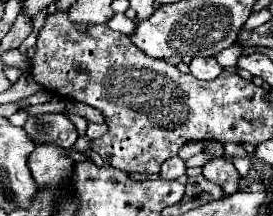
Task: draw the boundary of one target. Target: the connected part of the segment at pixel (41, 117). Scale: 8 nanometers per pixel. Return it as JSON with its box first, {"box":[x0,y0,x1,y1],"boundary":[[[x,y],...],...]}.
{"box":[24,114,78,148],"boundary":[[[38,114],[30,116],[24,124],[24,130],[28,132],[30,140],[56,144],[62,148],[72,148],[72,144],[78,140],[76,126],[68,116],[62,114]]]}

